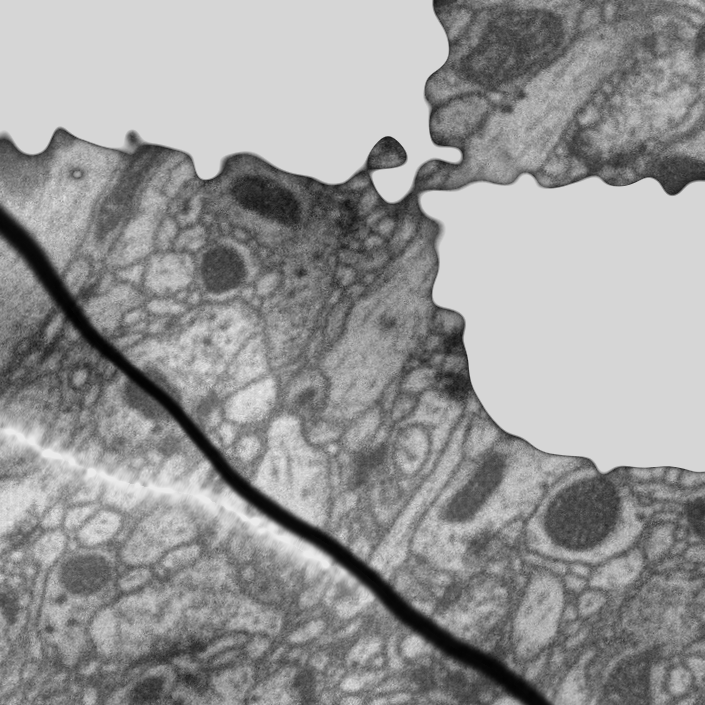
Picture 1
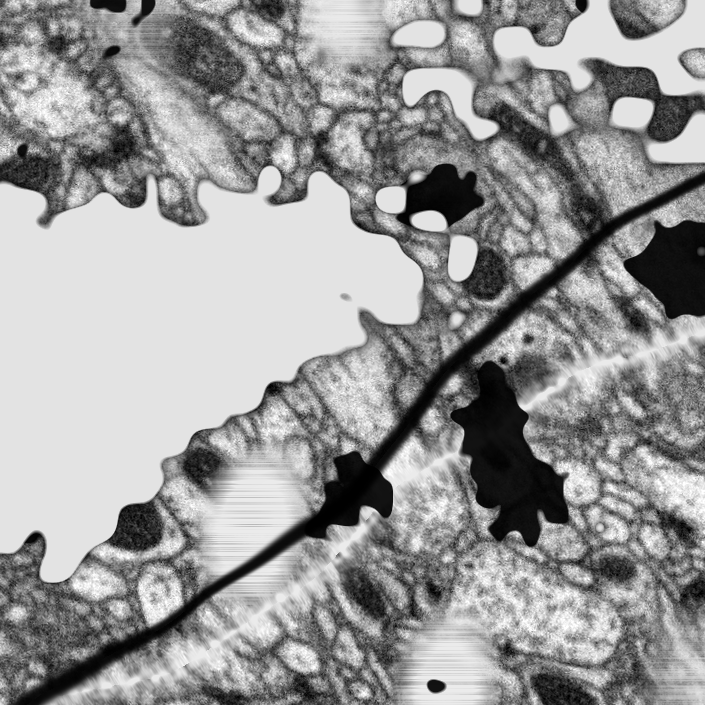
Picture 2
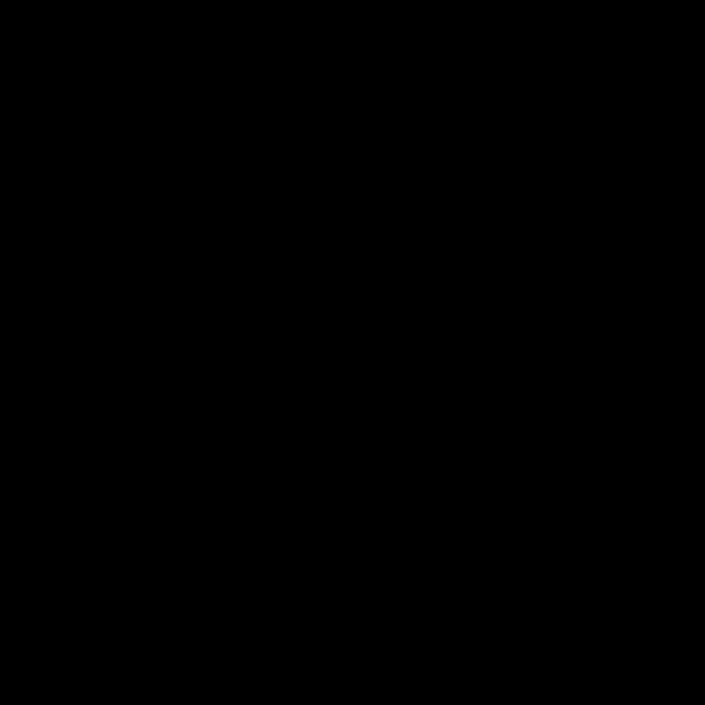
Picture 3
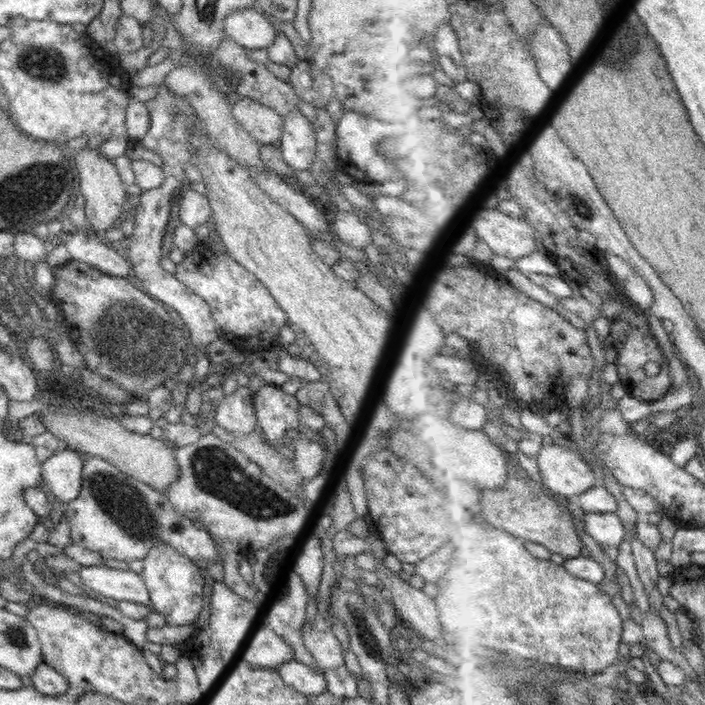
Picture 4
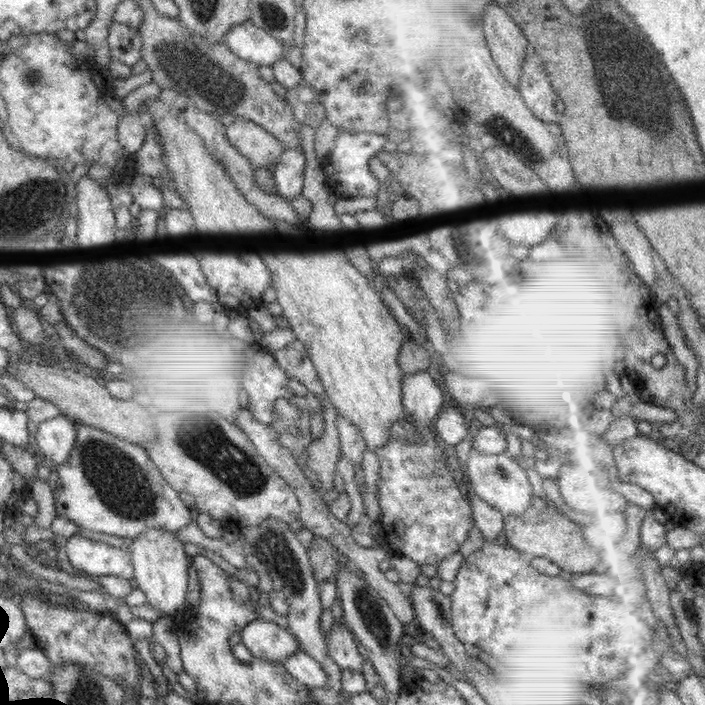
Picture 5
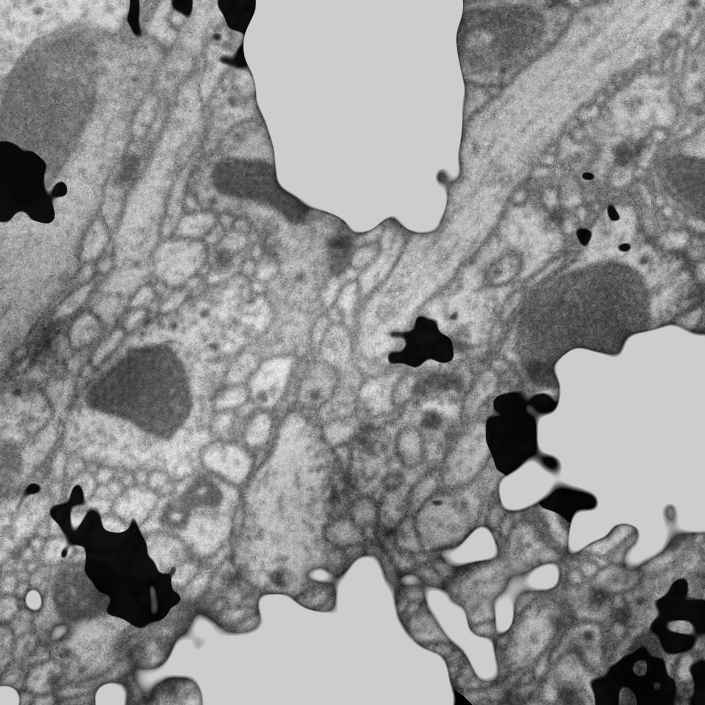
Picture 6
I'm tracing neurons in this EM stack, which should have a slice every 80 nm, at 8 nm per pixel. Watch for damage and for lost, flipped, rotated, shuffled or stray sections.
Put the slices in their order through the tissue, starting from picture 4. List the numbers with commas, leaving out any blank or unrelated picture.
4, 5, 2, 1, 6

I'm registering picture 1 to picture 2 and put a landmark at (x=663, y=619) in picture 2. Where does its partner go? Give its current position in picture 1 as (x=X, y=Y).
(x=40, y=621)

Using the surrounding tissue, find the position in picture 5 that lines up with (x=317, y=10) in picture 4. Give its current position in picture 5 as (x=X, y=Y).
(x=313, y=21)

